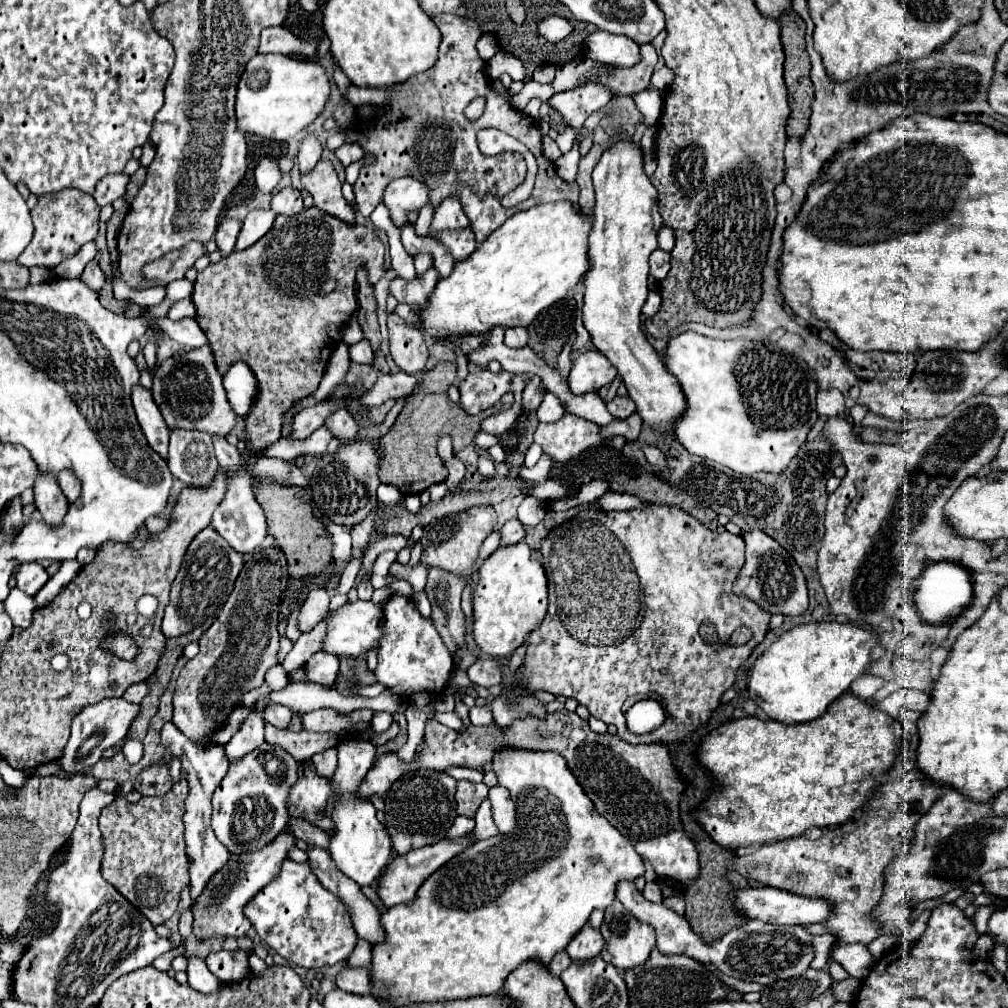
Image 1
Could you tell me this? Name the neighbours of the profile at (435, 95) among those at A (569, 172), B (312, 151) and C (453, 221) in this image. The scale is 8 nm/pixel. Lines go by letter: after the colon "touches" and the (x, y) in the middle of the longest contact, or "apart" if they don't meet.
A: touches (560, 176)
B: apart
C: touches (460, 205)

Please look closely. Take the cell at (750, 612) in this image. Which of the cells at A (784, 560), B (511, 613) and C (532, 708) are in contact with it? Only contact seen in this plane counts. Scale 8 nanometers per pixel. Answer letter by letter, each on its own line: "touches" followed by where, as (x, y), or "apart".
A: touches (736, 578)
B: touches (547, 595)
C: touches (523, 682)

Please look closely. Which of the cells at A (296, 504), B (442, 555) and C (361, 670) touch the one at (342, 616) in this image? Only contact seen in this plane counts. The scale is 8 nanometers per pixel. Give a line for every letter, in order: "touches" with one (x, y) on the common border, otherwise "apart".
A: apart
B: apart
C: touches (351, 656)

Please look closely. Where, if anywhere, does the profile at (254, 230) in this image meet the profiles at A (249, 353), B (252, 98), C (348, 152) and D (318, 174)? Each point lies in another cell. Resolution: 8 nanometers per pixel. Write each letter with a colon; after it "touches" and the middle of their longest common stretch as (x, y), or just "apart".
A: touches (260, 238)
B: apart
C: apart
D: apart

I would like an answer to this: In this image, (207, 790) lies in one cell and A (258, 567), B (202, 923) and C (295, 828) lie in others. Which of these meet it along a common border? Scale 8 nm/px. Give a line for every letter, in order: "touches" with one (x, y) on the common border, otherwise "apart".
A: touches (184, 734)
B: touches (211, 878)
C: apart

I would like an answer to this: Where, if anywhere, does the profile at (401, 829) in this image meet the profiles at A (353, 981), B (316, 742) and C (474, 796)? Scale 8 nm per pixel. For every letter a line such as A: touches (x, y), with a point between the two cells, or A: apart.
A: apart
B: apart
C: touches (455, 799)

